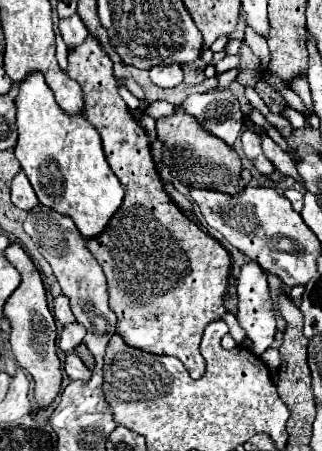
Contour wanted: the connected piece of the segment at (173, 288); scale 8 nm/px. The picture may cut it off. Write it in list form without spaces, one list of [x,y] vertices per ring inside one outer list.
[[[88,36],[78,48],[70,50],[66,74],[82,86],[84,114],[100,130],[106,160],[112,172],[118,176],[118,180],[122,180],[122,186],[126,190],[122,206],[110,218],[104,232],[98,234],[96,238],[86,240],[88,250],[94,254],[94,258],[102,266],[108,280],[110,308],[118,318],[116,334],[120,334],[124,342],[132,348],[138,348],[150,354],[176,356],[178,360],[182,360],[190,376],[198,380],[206,372],[206,360],[198,350],[204,328],[226,314],[224,296],[230,286],[228,284],[230,268],[232,268],[230,254],[220,246],[220,242],[216,242],[212,236],[202,232],[192,220],[188,220],[180,212],[176,202],[166,194],[164,182],[160,180],[150,154],[148,134],[140,126],[140,122],[130,114],[126,102],[120,98],[118,84],[112,72],[112,60],[100,48],[96,38]]]

